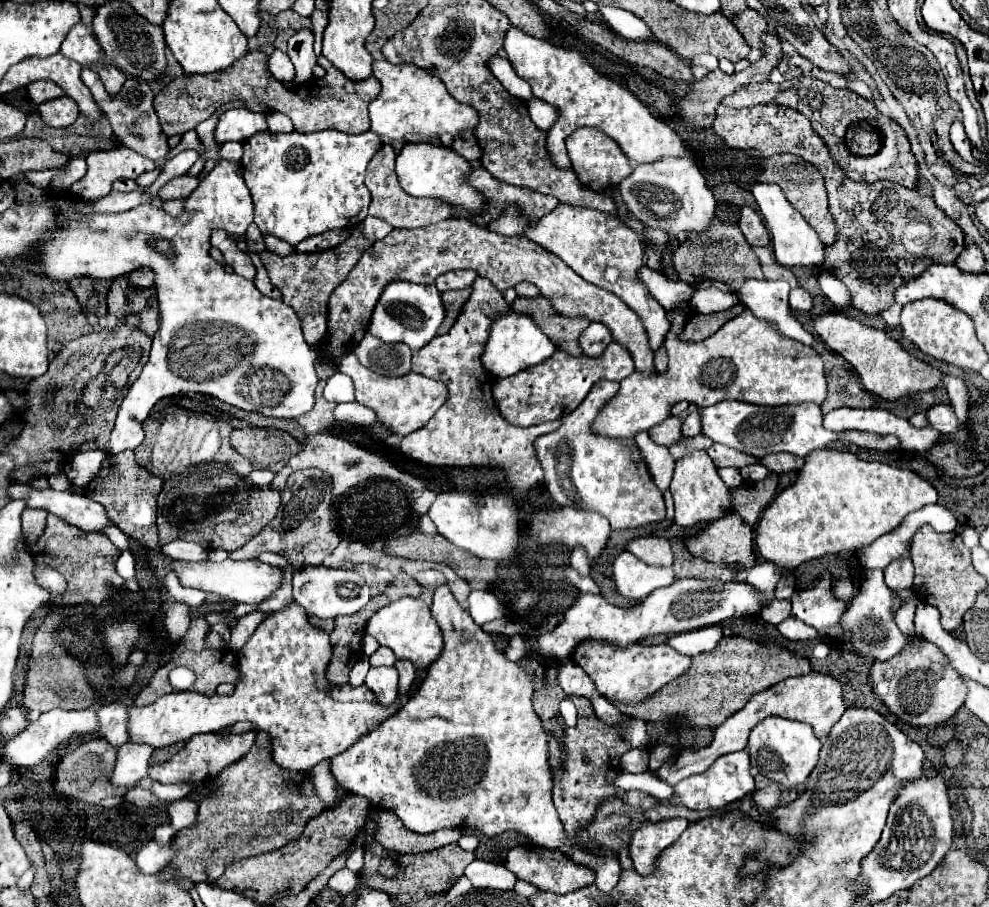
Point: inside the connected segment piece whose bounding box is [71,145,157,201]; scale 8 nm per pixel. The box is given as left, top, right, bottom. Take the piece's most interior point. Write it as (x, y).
(103, 167)

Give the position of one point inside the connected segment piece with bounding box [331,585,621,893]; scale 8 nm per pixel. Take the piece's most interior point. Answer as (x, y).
(467, 751)

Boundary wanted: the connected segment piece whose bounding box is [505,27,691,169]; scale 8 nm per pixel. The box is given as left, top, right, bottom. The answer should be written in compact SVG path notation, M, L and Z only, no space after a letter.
M511 27L507 33L505 51L515 73L531 85L533 97L557 107L559 117L547 131L547 153L557 169L571 169L565 139L579 127L595 127L603 131L613 141L617 141L621 151L635 163L653 163L665 157L691 159L691 153L675 129L671 129L665 121L653 117L649 109L619 83L599 75L577 51L531 37L517 27Z

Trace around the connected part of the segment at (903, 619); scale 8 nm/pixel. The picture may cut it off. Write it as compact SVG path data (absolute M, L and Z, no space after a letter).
M909 589L909 591L897 593L897 595L905 597L905 605L901 605L901 609L897 611L897 617L895 617L897 627L901 629L903 635L913 635L913 615L915 615L915 607L917 607L913 601L909 601L913 597L913 591Z

